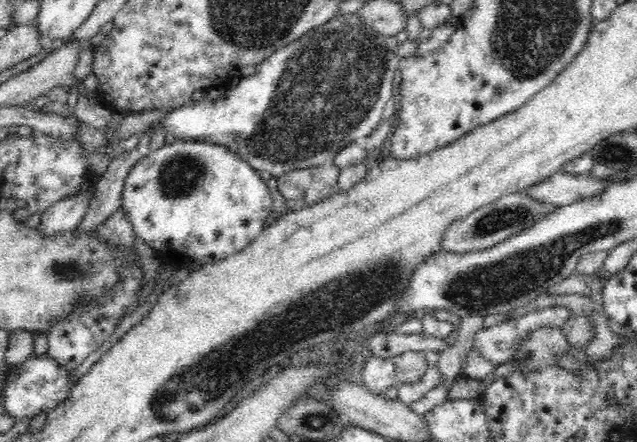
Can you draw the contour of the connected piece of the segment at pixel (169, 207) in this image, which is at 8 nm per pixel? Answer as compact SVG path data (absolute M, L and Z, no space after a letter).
M176 138L173 143L158 148L156 151L143 157L132 166L132 169L130 169L125 179L125 187L121 196L121 206L123 207L127 219L133 226L135 234L142 238L146 244L154 250L161 263L176 269L192 264L197 264L197 266L214 264L218 261L222 261L222 259L226 259L226 257L229 257L230 255L243 251L248 245L250 245L253 239L256 239L267 227L266 219L272 212L273 198L271 197L267 183L262 180L258 171L250 166L248 162L242 160L236 152L228 149L228 147L217 143Z

